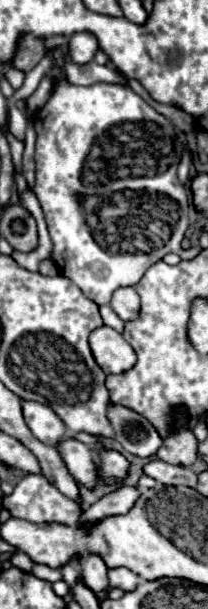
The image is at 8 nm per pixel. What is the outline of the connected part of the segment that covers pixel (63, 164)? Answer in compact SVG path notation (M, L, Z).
M60 46L53 56L62 76L55 81L49 101L37 111L33 121L37 133L35 197L45 213L53 239L51 259L57 263L61 275L69 277L85 297L97 305L105 305L111 301L115 289L135 285L163 255L181 253L181 241L189 227L189 197L177 179L183 147L171 121L149 107L127 85L71 85L63 72Z

